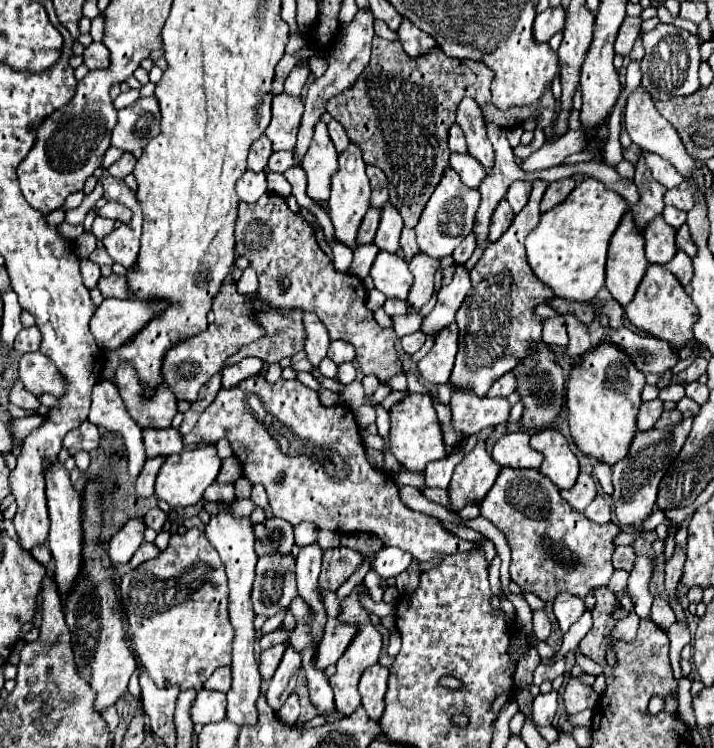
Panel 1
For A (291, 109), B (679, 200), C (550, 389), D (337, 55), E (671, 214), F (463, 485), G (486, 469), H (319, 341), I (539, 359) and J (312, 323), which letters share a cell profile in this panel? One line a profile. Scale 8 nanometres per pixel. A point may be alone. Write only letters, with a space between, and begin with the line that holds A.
A
B
C I
D
E
F G
H J

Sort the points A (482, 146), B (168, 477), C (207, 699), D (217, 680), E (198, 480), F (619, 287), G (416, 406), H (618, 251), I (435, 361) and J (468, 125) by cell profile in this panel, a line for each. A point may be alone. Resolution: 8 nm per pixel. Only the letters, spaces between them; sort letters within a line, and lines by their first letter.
A J
B E
C
D
F H
G
I

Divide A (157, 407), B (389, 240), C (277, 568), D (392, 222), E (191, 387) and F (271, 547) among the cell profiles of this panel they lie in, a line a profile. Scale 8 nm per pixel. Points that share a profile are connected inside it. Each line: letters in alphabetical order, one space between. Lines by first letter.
A
B D
C
E
F

